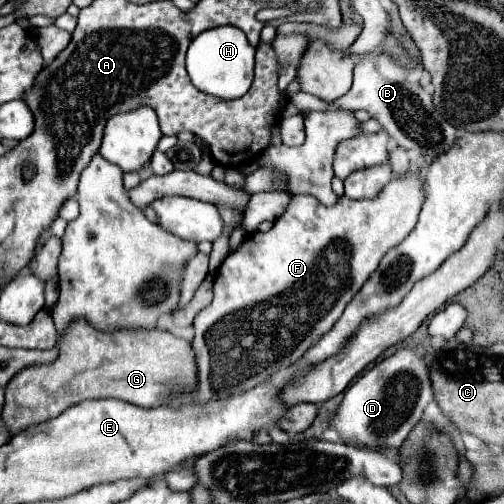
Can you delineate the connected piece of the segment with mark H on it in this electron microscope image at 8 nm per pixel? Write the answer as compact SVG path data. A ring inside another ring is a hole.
M222 25L210 31L200 33L188 47L186 69L196 89L202 93L220 97L220 99L238 99L242 97L254 79L254 53L246 35L238 27Z

